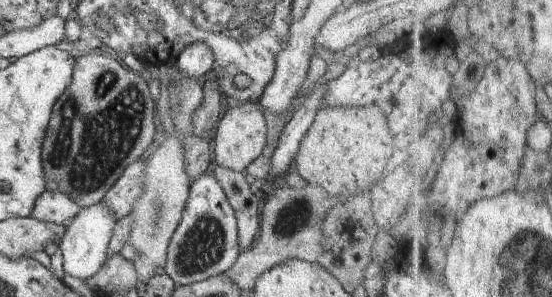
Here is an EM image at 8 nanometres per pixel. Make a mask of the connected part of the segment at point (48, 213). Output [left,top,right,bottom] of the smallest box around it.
[30,189,81,226]

